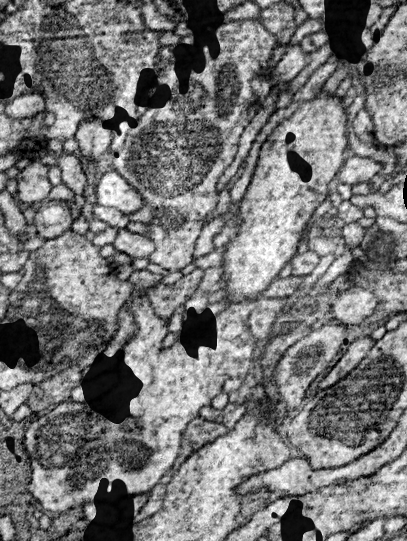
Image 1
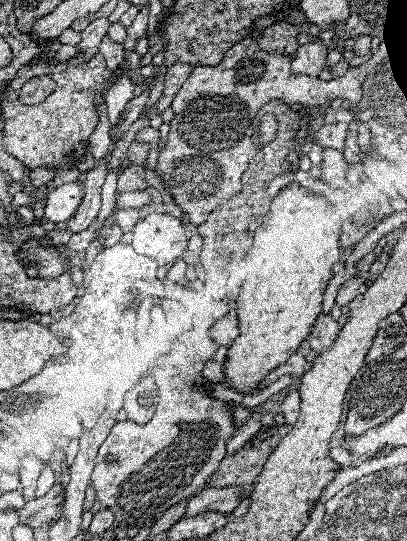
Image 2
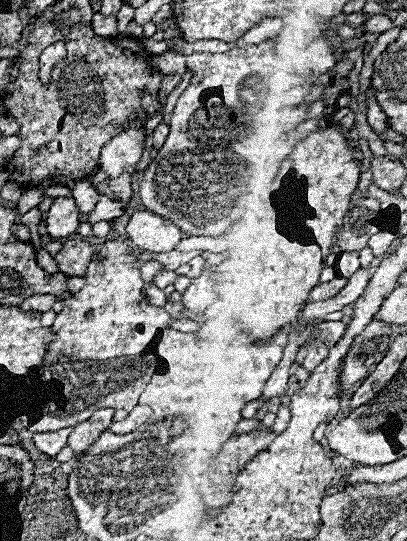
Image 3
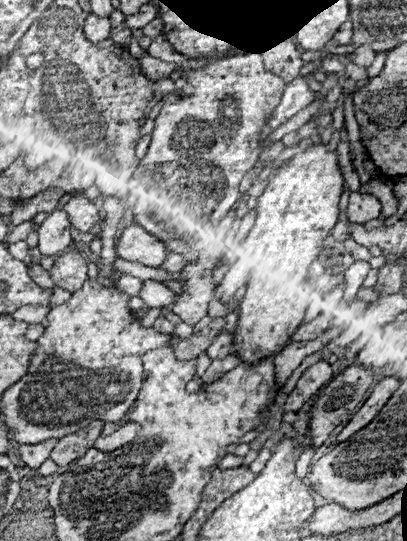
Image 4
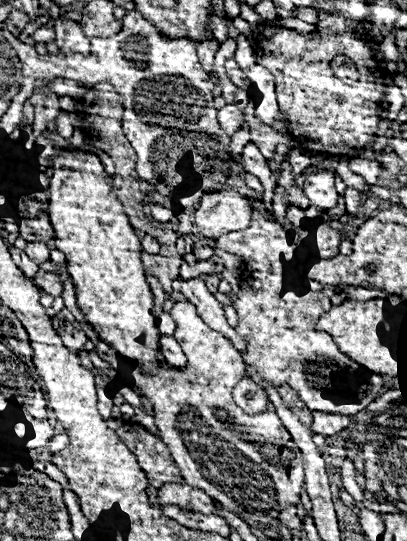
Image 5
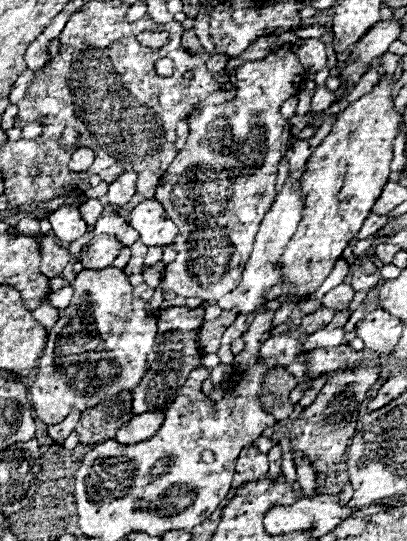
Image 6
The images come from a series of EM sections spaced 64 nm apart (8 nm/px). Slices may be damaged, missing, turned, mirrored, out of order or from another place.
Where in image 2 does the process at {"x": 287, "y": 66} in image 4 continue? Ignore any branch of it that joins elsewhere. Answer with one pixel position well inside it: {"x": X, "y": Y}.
{"x": 281, "y": 38}

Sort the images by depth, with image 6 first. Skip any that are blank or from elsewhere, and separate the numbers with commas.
6, 1, 4, 3, 5, 2

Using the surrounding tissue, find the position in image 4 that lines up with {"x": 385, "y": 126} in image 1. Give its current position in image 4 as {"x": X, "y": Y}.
{"x": 388, "y": 162}

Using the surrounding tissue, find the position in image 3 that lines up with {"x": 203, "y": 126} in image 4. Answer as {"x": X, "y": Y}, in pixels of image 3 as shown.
{"x": 221, "y": 114}

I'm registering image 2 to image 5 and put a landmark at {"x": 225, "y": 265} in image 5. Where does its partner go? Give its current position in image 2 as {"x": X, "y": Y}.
{"x": 154, "y": 286}

